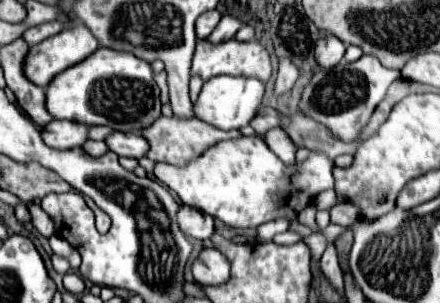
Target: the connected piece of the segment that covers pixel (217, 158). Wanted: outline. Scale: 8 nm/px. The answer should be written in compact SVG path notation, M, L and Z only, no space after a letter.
M238 137L220 141L184 167L156 163L154 175L168 185L184 205L218 217L230 227L258 227L266 221L288 219L288 231L308 237L312 229L302 225L298 215L320 191L334 189L333 168L334 163L318 151L312 151L304 163L284 165L260 137Z

